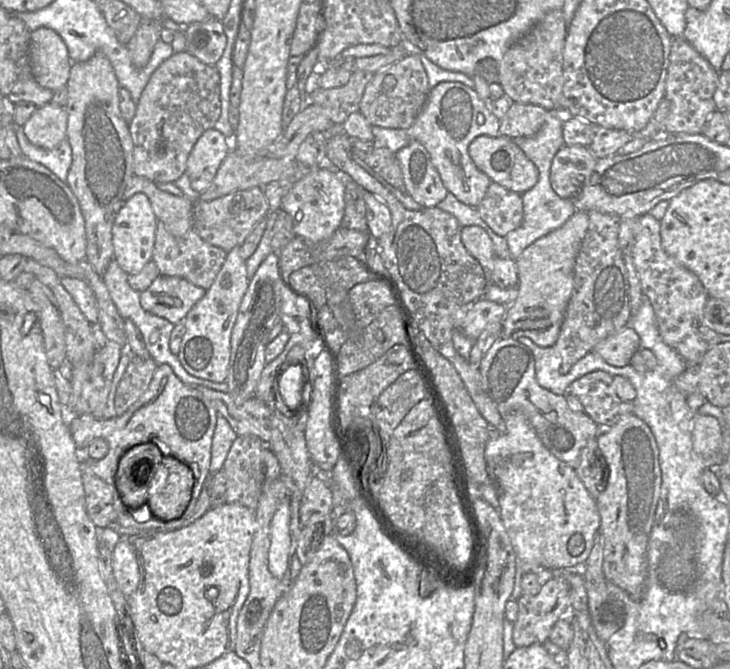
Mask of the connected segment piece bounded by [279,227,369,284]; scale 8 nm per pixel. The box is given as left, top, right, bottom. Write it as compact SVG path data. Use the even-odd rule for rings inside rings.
M339 227L326 241L314 243L301 236L295 236L279 256L280 274L289 284L290 275L304 267L324 263L341 256L364 257L369 239L368 231Z

